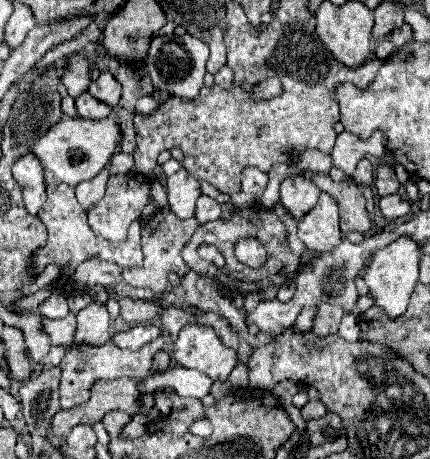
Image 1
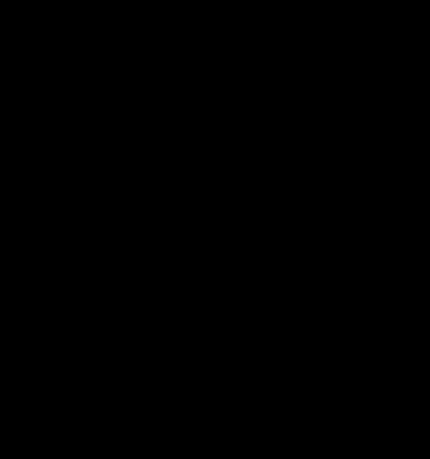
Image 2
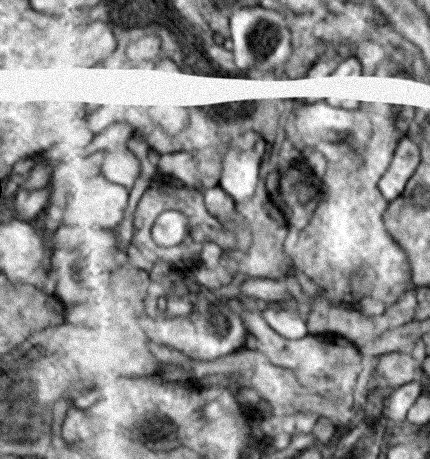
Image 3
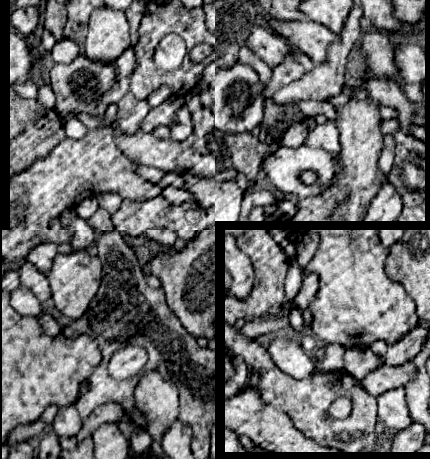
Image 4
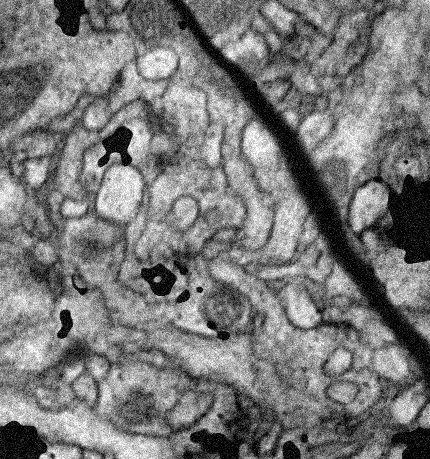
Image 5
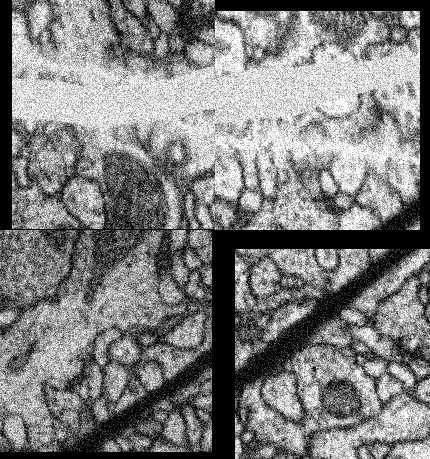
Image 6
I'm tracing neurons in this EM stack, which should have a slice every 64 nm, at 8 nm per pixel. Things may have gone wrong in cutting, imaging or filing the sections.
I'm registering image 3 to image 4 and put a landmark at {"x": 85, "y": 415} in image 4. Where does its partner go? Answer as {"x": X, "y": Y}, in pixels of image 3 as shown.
{"x": 95, "y": 131}

